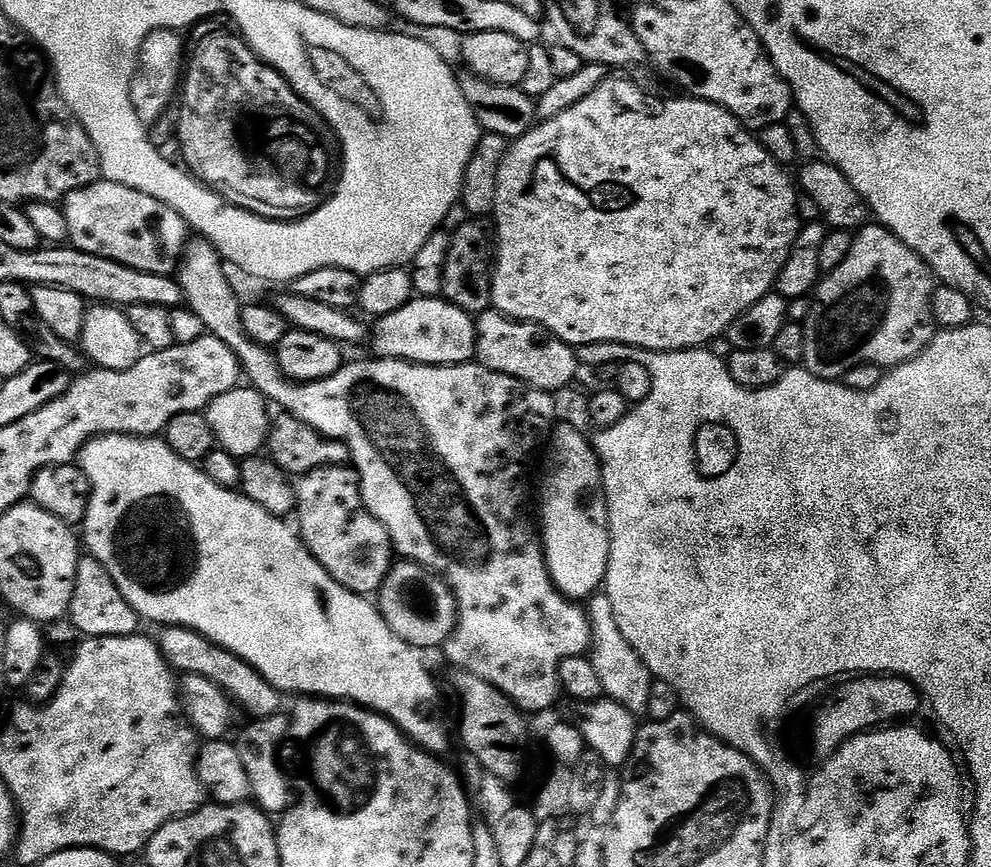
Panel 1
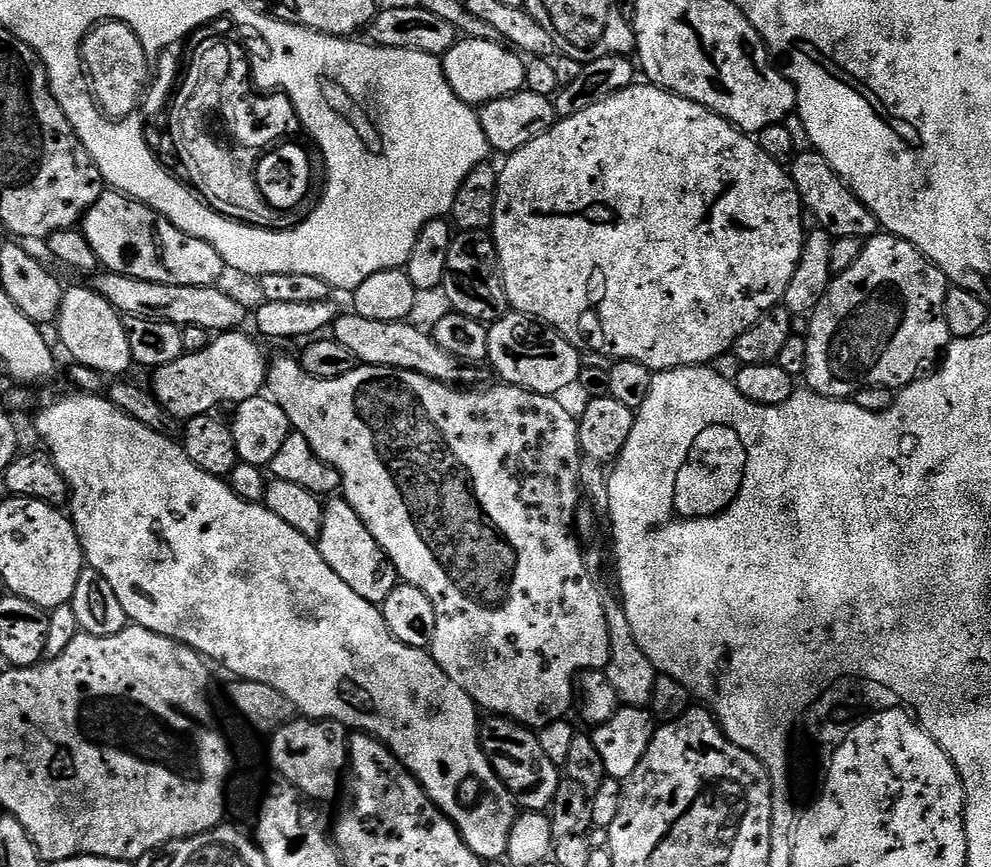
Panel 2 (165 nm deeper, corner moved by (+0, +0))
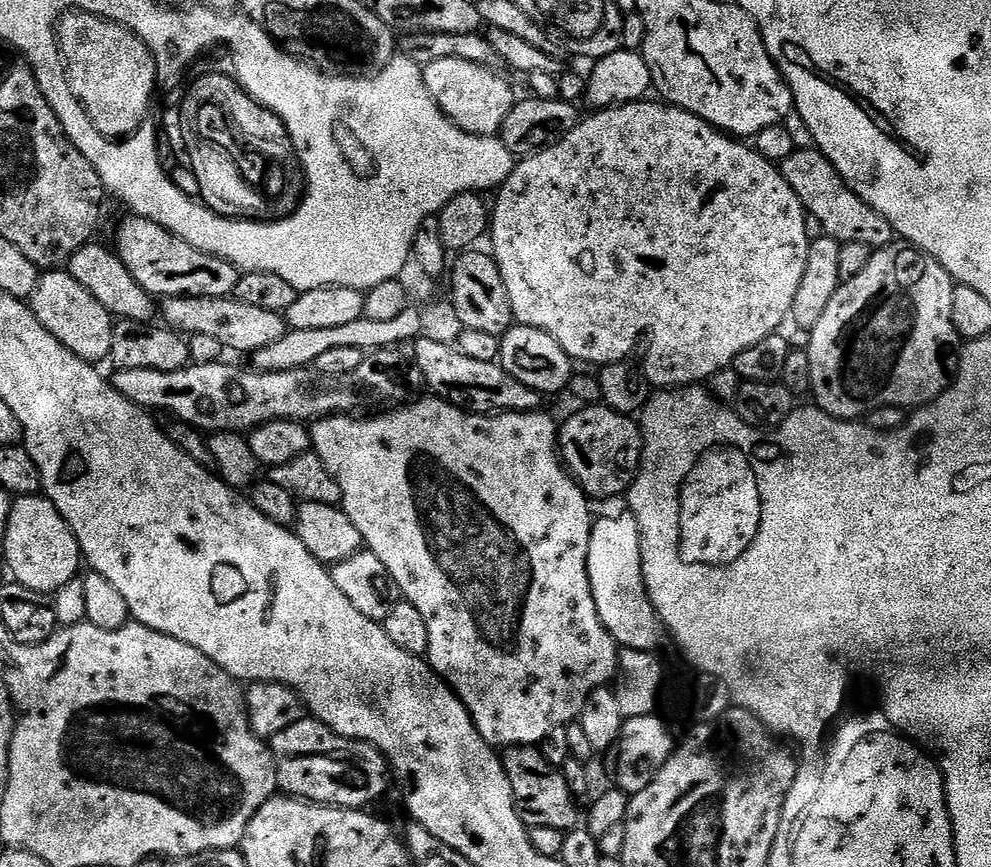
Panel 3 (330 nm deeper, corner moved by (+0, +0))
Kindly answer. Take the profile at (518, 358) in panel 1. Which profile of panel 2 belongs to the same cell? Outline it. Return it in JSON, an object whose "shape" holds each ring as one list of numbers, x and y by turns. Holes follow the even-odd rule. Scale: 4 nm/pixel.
{"shape":[[509,311,501,320,496,320,488,328,488,358,499,379,515,388,525,388,543,396,554,396,562,386,579,378,582,367,582,353,554,328,547,327,531,316,521,316]]}

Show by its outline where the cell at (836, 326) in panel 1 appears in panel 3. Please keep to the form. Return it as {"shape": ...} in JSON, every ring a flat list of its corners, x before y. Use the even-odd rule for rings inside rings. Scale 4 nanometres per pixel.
{"shape":[[896,242,889,244,886,248,875,249,870,262,866,262,865,268,855,278,850,278,850,282,841,284,840,288,834,294,834,298,830,298,830,306,826,306,822,318,818,318,818,326,814,326,810,330,812,337,810,338,810,346,806,351,810,358,811,395,813,397,816,396,816,400,814,400,815,407,836,420,856,422,861,418,867,417,868,413,878,410,882,406,915,410,938,399,946,391,948,385,952,383,956,369,960,367,962,341,958,330,954,326,955,289,956,284,950,273,938,261,930,258,925,252,920,251,920,249,911,246,901,246]]}

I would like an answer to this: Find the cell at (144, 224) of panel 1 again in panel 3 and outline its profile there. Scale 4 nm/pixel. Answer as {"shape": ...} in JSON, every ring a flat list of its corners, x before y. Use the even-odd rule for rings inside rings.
{"shape":[[131,214,125,215,125,220,121,222,120,229,116,232,116,244,114,251,120,260,134,274,134,282,148,291,153,298,167,298,169,296,232,296,235,293,238,282,242,275,239,268,230,262,226,262,217,256,206,254,202,250,194,250,190,242,182,242,174,234,170,234,158,222,150,222,141,216]]}

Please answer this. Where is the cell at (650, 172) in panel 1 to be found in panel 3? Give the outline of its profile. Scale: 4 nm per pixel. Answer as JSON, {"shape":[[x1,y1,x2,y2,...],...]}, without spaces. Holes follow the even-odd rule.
{"shape":[[667,102,648,103,621,104,618,108,593,111,591,114,588,114,592,116,586,117,585,120,583,117,577,123,576,128,570,134,566,134,566,138,562,138,554,146,543,148,540,152,534,152,530,156,523,157,516,167,512,169,510,178,506,178,506,182,495,193,496,205,493,203,490,208,490,241,492,240,490,252,491,255,496,257,496,265,502,274,502,282,506,282,506,294,510,294,510,306,512,307,512,314,516,324,525,324,550,334,556,339,558,346,562,346,562,350,566,350,566,354,572,357,573,361,580,362,580,360,585,360,588,364,596,364,595,366,618,364,627,361,631,357,628,355,635,350,636,343,640,340,640,332,649,332,652,335,652,345,648,348,646,379,649,385,655,386,657,389,675,390,706,382,711,376,718,374,718,370,732,367,734,358,738,358,738,354,742,354,742,350,750,350,750,346,755,346,757,342,762,342,762,338,777,335,783,329,780,327,783,326,784,320,786,324,786,321,791,317,794,298,798,294,798,285,802,283,802,274,806,274,806,258,808,257,808,245,810,243,810,235,808,236,810,220,804,211,798,194,794,194,794,190,790,190,786,178,782,178,779,167,773,161,762,158,762,154,757,152,755,147,748,145,747,148,744,145,747,143,721,132,719,128,713,128,712,125,707,124,706,121,698,118,694,113,687,112,685,108,673,108]]}

